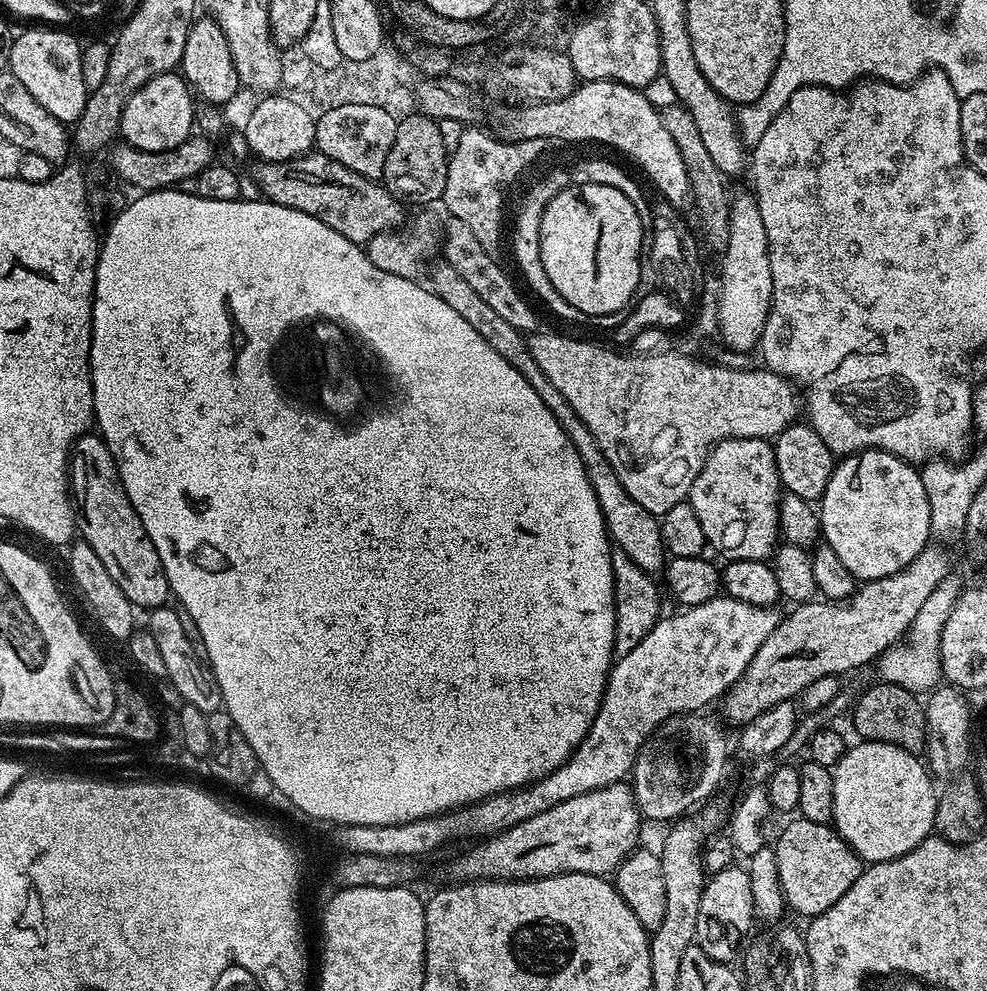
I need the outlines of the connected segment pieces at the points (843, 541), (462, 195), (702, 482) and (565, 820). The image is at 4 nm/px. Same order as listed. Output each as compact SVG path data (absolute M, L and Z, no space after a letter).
M880 448L853 452L833 467L824 497L818 501L818 513L823 543L831 546L839 561L860 582L886 578L907 568L923 548L929 547L932 536L930 502L926 502L926 486L922 486L919 471L909 461Z
M468 126L457 138L451 149L446 170L446 190L442 207L451 218L462 218L470 231L478 238L482 250L486 254L499 257L500 239L505 239L504 199L508 196L508 187L550 148L549 141L534 138L528 141L510 141L501 139L499 135L483 132L477 126Z
M742 438L723 440L712 447L698 478L694 478L694 486L690 486L686 502L694 506L694 514L698 514L698 522L702 522L702 534L706 534L711 551L721 552L725 561L767 561L775 553L782 536L779 522L781 495L782 485L776 465L775 447L768 440Z
M624 782L612 784L609 788L594 790L590 794L578 794L578 798L570 798L570 802L558 802L558 806L546 810L546 814L534 814L534 818L526 818L526 822L518 822L518 826L510 826L510 830L482 840L469 847L472 849L465 856L458 857L449 866L448 872L456 882L536 880L539 876L557 876L567 872L608 878L641 843L640 822L642 823L642 815L632 788Z

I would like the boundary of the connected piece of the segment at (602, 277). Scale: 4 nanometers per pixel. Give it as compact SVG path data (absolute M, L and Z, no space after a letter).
M574 184L561 187L560 193L545 206L542 214L542 266L546 266L546 278L554 282L554 290L574 306L581 317L587 312L605 312L610 306L625 307L632 296L632 287L640 282L640 251L645 251L646 238L640 235L640 215L626 198L626 194L609 184Z

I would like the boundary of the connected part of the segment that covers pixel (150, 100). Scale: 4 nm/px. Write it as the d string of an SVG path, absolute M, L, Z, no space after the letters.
M175 71L167 72L146 82L146 86L126 102L120 119L120 136L123 143L138 150L170 150L193 135L193 109L194 96L188 81Z

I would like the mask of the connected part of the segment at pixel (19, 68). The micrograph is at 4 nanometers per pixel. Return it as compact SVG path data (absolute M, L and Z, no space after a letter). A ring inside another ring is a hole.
M36 26L40 28L28 28L20 37L11 41L8 49L8 68L14 74L14 78L18 78L18 82L22 82L22 86L26 86L26 90L30 90L30 94L38 101L38 106L43 106L46 110L46 114L54 114L54 118L59 120L61 124L65 126L75 125L76 119L82 114L82 110L86 110L86 102L88 101L89 88L86 86L86 82L82 82L82 58L80 57L82 51L81 41L76 41L70 33L64 32L68 30L61 30L56 26Z

